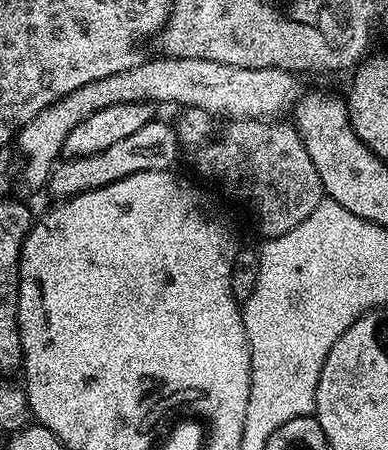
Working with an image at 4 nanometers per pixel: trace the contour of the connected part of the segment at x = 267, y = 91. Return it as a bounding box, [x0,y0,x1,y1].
[16,57,296,191]

